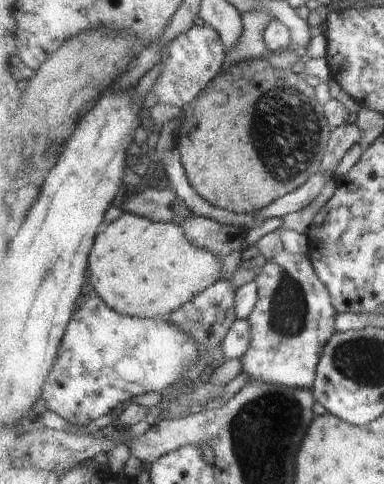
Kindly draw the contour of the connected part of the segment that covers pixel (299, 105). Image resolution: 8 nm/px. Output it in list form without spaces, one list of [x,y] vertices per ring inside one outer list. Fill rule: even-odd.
[[[251,58],[231,66],[186,109],[189,118],[179,142],[191,184],[213,206],[236,213],[255,214],[307,184],[321,170],[333,134],[315,87],[302,74],[273,67],[268,58]]]

